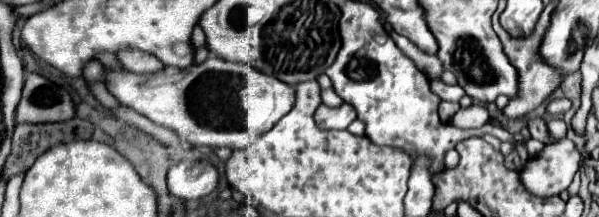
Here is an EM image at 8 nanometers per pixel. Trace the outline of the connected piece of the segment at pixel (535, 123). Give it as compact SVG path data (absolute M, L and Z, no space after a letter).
M540 117L530 119L530 121L528 121L528 131L530 131L530 135L532 135L534 139L546 143L546 123L544 123L544 119L540 119Z

